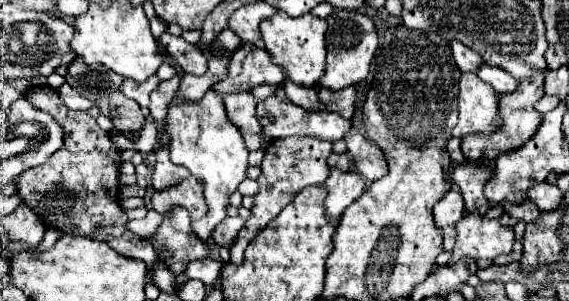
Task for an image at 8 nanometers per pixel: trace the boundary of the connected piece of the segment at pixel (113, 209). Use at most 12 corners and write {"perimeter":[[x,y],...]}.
{"perimeter":[[24,97],[64,129],[64,147],[16,177],[46,229],[156,251],[120,207],[120,151],[86,111]]}

